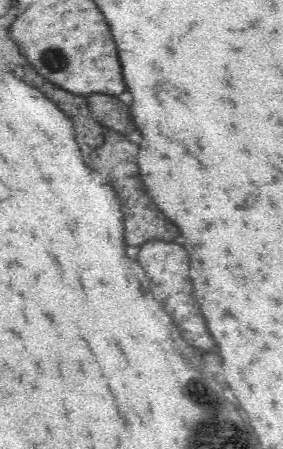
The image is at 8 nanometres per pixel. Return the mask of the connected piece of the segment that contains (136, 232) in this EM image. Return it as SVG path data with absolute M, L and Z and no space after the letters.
M136 202L136 204L146 204L146 206L122 206L124 212L124 222L126 222L126 242L130 246L140 246L146 240L174 240L180 236L178 228L158 210L154 208L154 202Z

